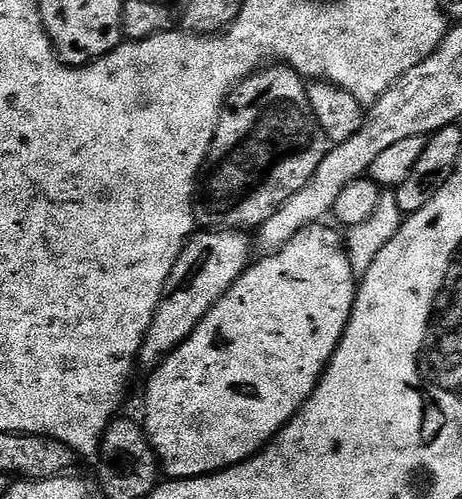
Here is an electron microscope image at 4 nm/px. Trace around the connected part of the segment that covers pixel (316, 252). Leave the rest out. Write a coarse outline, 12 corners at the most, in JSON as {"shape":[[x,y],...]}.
{"shape":[[324,225],[245,267],[145,390],[173,480],[306,401],[356,283]]}

